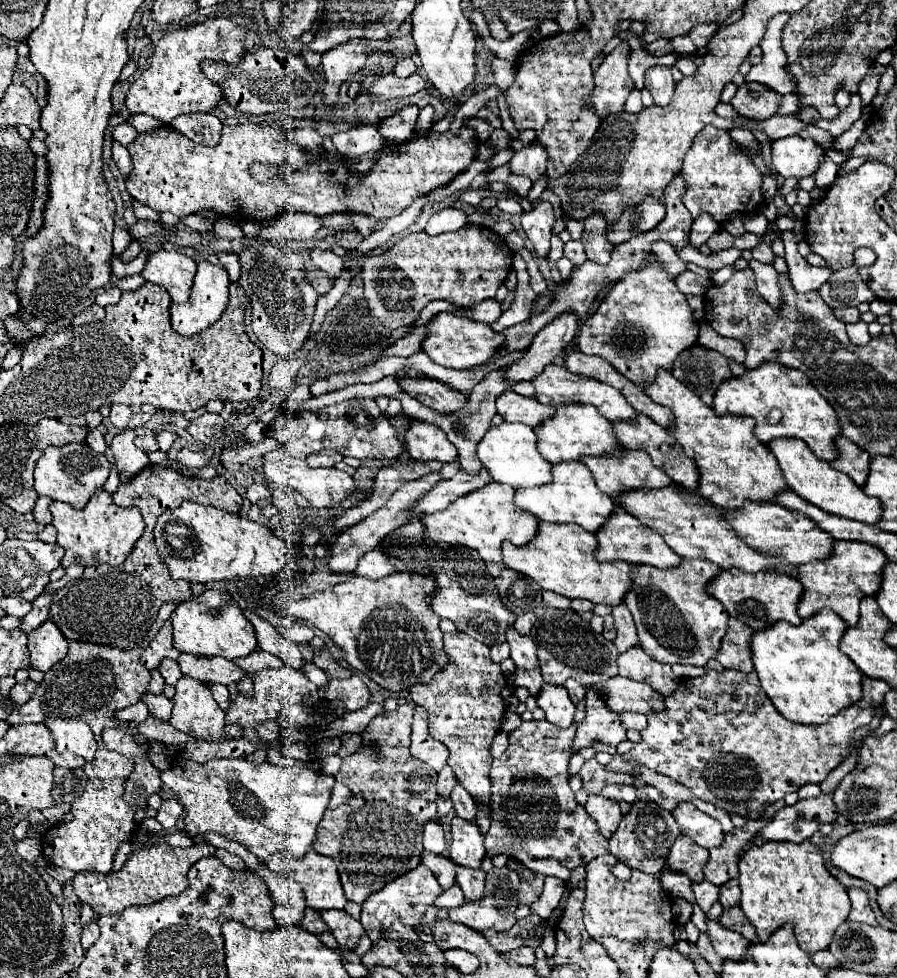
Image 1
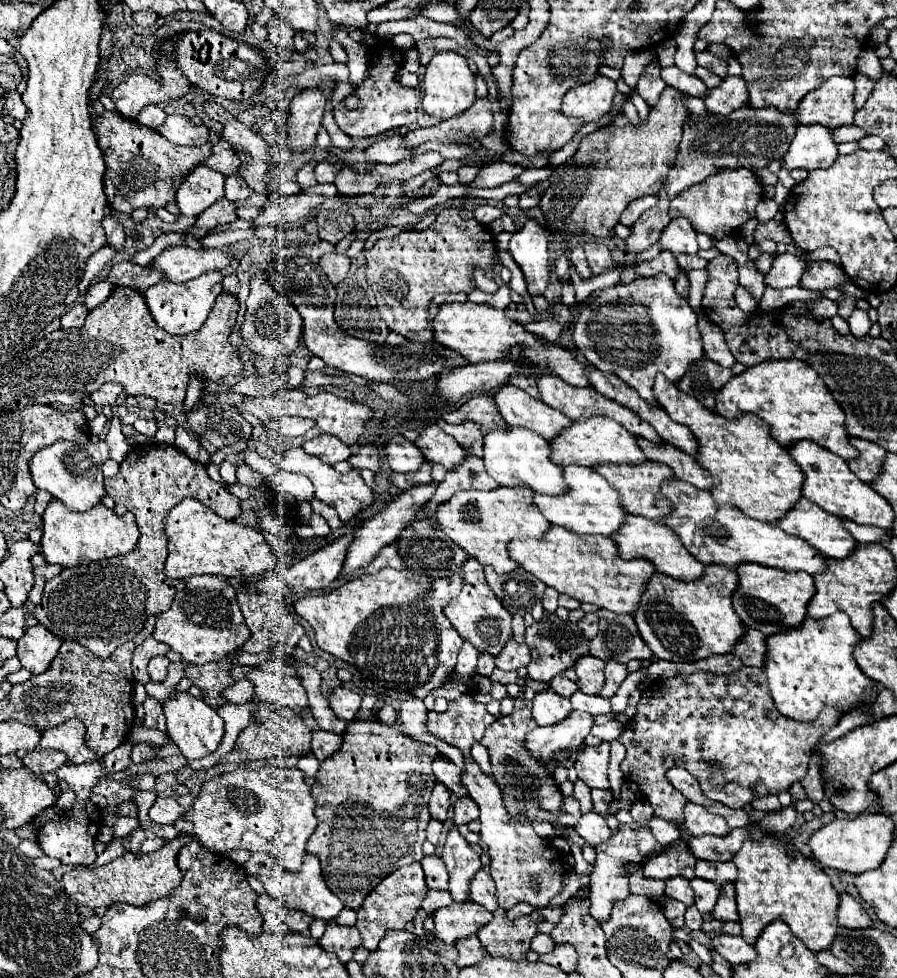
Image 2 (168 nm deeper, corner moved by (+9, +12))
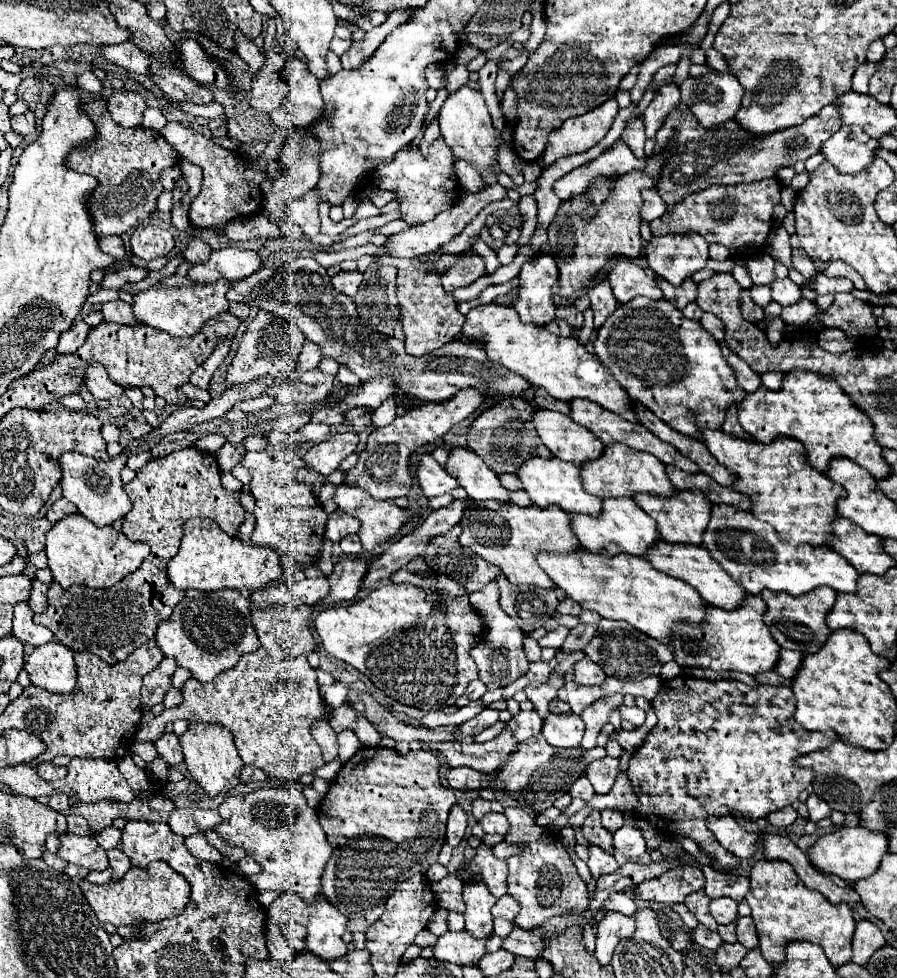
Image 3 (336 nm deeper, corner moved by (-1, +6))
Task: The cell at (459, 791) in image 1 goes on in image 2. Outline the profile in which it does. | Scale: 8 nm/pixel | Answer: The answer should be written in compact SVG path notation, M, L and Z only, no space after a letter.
M458 798L454 804L454 822L460 824L468 824L472 820L478 818L478 806L476 802L472 802L472 798Z

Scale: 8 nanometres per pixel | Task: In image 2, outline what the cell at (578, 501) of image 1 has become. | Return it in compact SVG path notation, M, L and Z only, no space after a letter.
M576 464L562 466L562 476L566 482L566 490L562 494L558 496L548 496L540 492L534 494L534 504L544 514L544 518L552 524L570 528L576 534L602 534L602 536L614 534L624 522L626 512L622 510L620 498L616 490L608 484L608 480L604 480L592 468L576 466Z

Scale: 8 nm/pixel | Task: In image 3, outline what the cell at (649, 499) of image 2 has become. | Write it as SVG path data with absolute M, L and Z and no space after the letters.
M698 490L694 492L678 492L672 498L658 498L658 496L650 496L650 494L638 494L634 496L636 504L656 520L658 524L658 532L664 538L664 542L670 544L690 544L690 546L700 546L702 544L702 534L708 526L710 520L710 500L706 500L706 496Z

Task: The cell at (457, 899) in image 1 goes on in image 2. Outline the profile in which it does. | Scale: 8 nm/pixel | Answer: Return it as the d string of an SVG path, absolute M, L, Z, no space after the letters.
M428 890L426 898L424 898L424 902L422 902L422 908L424 908L426 912L434 912L434 910L438 910L438 908L442 908L442 906L450 906L452 902L454 902L454 900L452 900L452 896L450 896L448 890Z

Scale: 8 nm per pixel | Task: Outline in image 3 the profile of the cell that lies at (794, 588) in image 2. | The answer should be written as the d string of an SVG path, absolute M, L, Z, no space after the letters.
M816 588L814 592L808 592L806 596L798 598L786 596L786 592L762 592L760 596L768 606L768 612L764 614L766 626L770 628L770 632L782 648L798 650L802 654L814 654L832 634L832 630L826 624L826 614L832 610L836 594L838 592L834 592L832 588Z

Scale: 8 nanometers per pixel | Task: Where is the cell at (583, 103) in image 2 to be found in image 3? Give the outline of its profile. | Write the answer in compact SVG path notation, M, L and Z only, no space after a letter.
M610 100L582 116L568 118L556 132L548 136L548 146L538 158L540 168L546 170L558 158L568 158L594 148L608 134L616 114L618 104L616 100Z

